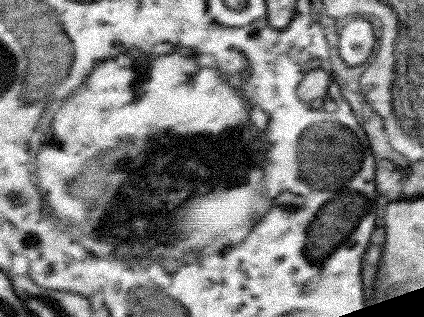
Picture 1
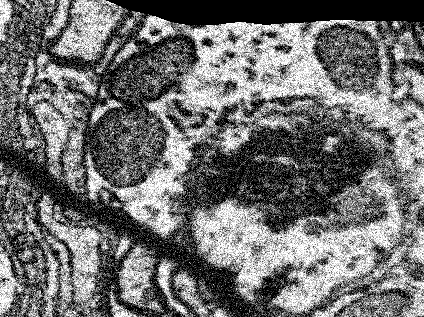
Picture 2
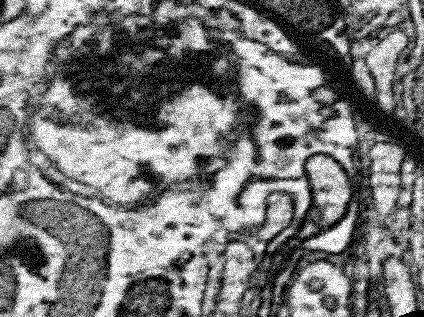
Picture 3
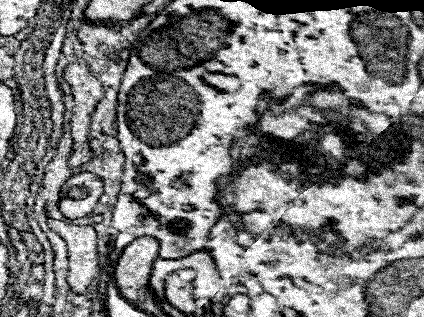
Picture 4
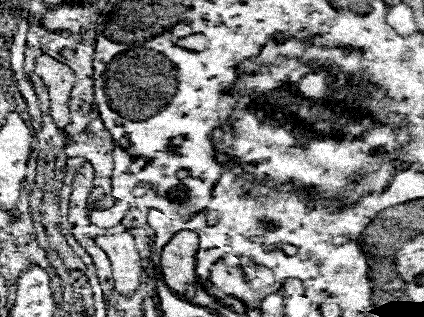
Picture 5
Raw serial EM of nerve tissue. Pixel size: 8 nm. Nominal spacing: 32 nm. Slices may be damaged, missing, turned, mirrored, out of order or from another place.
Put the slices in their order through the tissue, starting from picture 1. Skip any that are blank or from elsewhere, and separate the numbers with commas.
1, 2, 3, 4, 5

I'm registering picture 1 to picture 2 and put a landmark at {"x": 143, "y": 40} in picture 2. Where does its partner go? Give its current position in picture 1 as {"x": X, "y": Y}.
{"x": 353, "y": 248}

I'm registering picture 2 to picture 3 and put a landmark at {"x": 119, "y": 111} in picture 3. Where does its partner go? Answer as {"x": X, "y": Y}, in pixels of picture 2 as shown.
{"x": 314, "y": 207}

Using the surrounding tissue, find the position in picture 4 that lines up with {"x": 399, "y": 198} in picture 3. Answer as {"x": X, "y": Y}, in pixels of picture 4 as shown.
{"x": 67, "y": 283}

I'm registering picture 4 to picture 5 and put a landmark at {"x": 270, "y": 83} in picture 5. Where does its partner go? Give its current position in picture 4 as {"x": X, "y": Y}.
{"x": 292, "y": 136}

